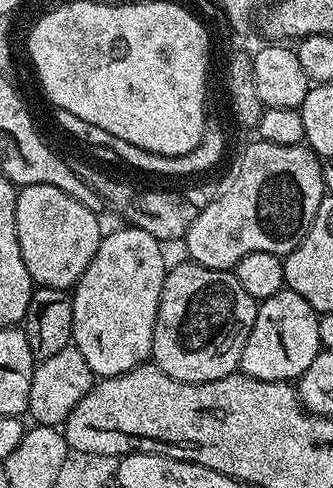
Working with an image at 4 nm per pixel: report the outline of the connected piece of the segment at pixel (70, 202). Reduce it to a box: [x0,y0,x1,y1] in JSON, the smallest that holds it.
[16,185,102,291]

